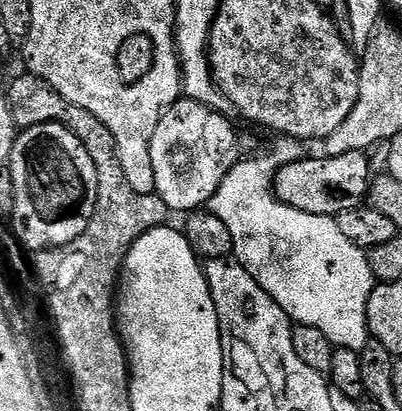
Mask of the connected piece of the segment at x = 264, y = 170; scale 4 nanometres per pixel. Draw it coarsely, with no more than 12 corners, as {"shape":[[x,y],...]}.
{"shape":[[281,137],[261,167],[265,201],[225,217],[237,262],[297,325],[361,352],[337,287],[375,283],[332,218],[273,192],[306,158]]}

